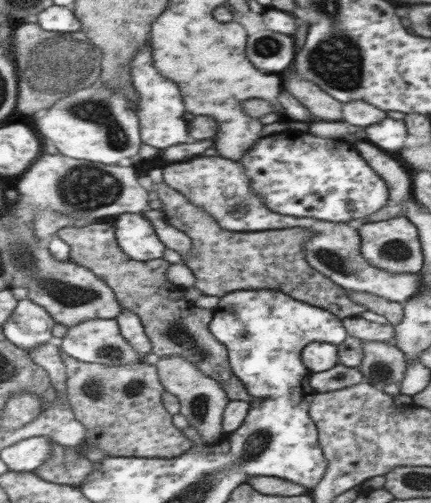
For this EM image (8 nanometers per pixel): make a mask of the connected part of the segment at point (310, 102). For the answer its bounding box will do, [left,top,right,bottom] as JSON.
[280,64,343,120]

